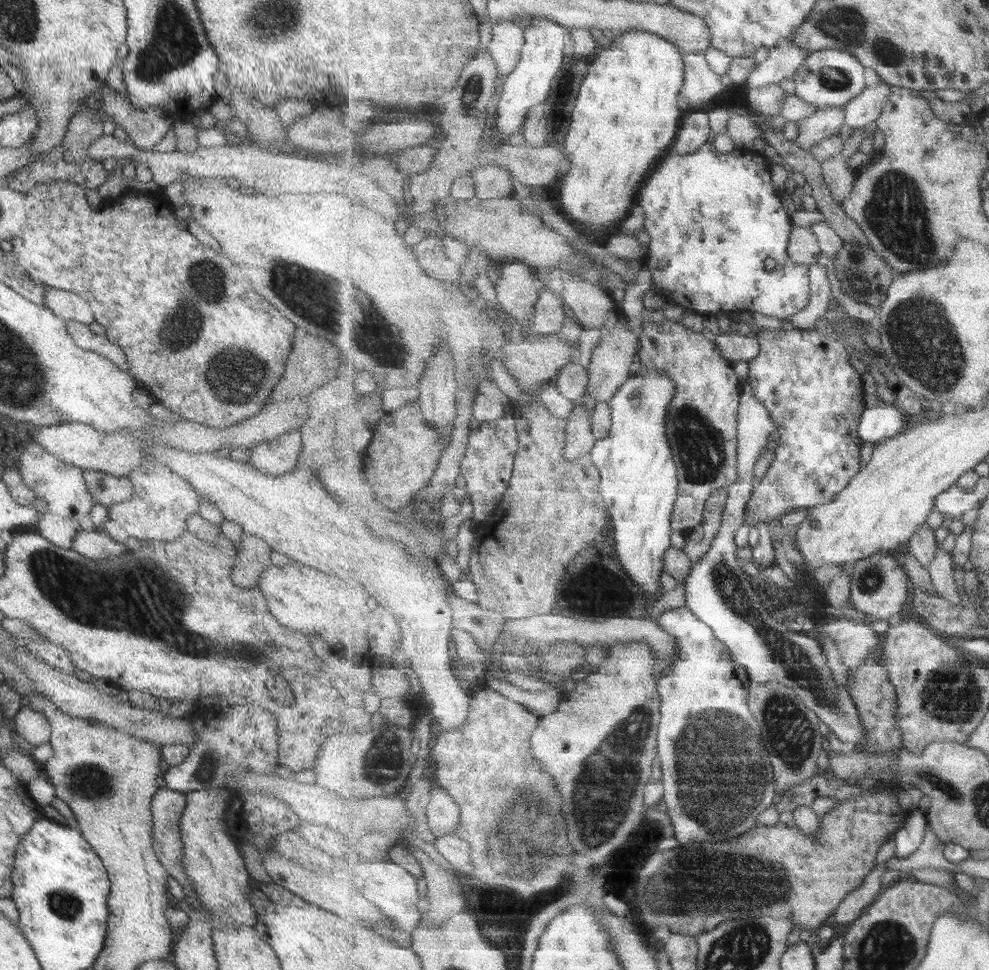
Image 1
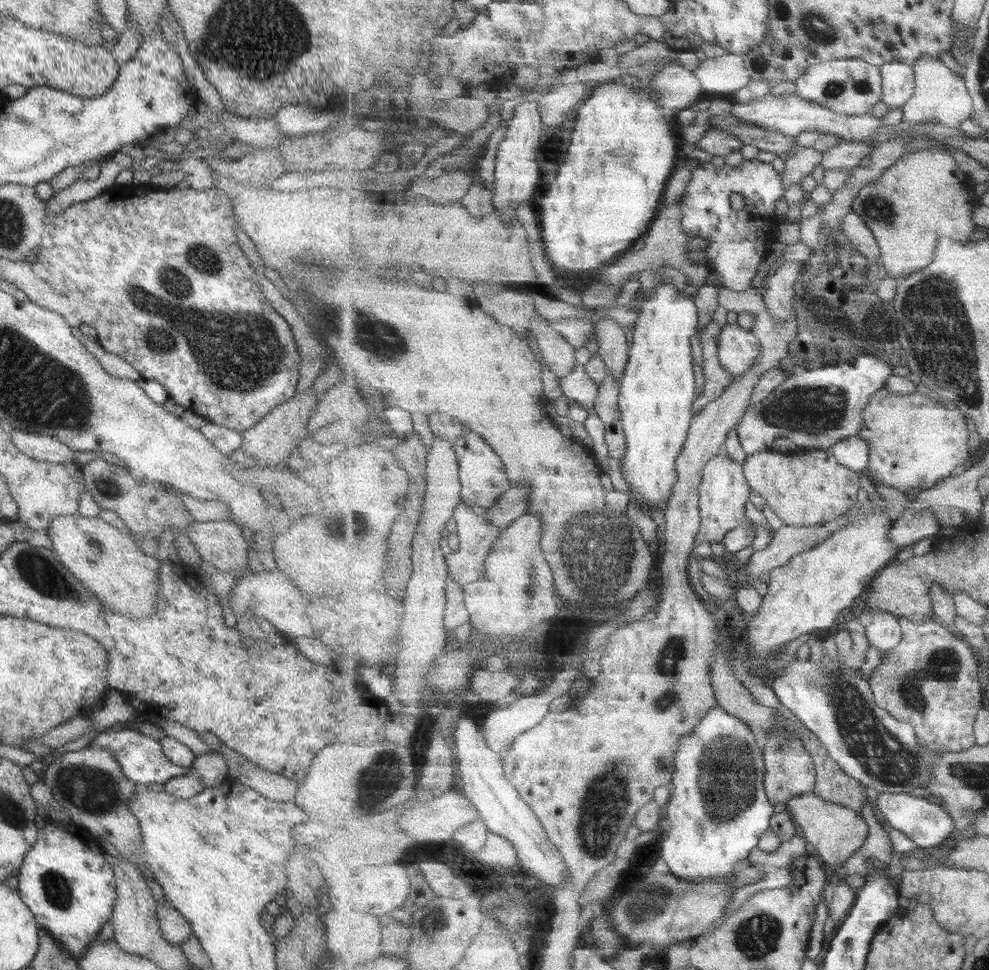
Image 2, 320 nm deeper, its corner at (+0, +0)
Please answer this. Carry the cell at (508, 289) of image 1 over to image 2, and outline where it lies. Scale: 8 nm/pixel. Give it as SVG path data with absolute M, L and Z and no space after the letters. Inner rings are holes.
M538 314L533 317L530 331L550 370L559 379L569 376L577 364L576 348Z

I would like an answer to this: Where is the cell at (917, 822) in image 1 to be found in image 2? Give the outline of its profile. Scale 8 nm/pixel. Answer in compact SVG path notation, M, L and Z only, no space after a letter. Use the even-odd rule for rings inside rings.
M883 792L880 793L876 802L871 802L871 804L873 803L885 815L891 827L901 831L922 848L940 846L949 838L949 834L953 834L953 830L956 829L955 821L950 812L943 805L929 802L927 797L915 797L908 793Z

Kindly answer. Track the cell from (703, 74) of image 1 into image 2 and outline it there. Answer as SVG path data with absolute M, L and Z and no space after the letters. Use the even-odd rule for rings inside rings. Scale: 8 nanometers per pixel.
M665 64L648 84L659 95L659 103L665 110L690 108L705 93L694 72L680 65Z

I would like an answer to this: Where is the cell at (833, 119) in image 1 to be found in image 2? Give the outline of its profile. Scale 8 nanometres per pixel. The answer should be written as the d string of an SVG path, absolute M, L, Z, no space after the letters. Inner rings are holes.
M800 147L796 155L788 158L784 172L781 174L784 187L790 188L792 184L800 184L803 179L815 170L816 166L822 166L824 153L815 148Z

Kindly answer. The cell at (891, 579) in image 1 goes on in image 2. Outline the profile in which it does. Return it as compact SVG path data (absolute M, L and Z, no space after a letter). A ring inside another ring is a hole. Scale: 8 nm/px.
M885 610L871 611L872 622L866 627L870 646L875 647L881 658L891 653L902 642L898 617Z

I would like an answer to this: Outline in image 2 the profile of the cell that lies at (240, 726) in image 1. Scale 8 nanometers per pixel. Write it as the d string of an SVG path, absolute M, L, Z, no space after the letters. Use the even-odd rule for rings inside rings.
M122 729L116 732L105 730L96 734L87 745L110 750L113 758L119 763L119 768L125 778L129 782L134 782L139 788L146 787L154 782L164 784L166 780L190 771L189 768L177 766L168 758L165 758L159 741L131 729Z

